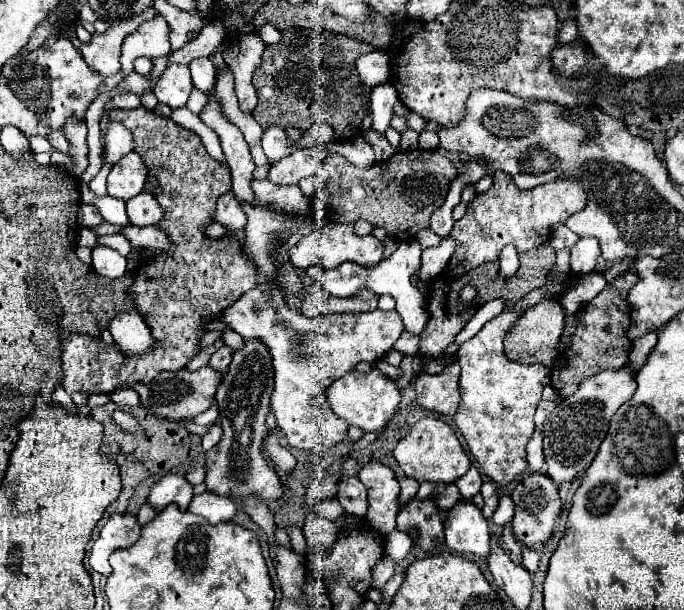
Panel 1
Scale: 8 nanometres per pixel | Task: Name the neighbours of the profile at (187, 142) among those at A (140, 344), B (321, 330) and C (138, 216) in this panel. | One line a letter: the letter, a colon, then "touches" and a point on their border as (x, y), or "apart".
A: touches (149, 332)
B: touches (239, 297)
C: touches (159, 206)

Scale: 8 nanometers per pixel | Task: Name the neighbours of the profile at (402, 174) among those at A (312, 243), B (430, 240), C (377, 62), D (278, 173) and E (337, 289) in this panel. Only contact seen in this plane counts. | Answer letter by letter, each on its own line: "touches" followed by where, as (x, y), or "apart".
A: touches (342, 222)
B: touches (420, 230)
C: apart
D: touches (323, 162)
E: touches (407, 240)

